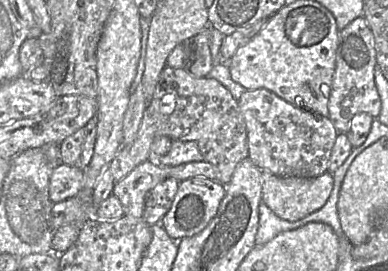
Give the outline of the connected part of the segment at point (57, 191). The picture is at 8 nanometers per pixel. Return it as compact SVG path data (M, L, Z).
M57 163L49 181L49 197L53 203L76 196L84 187L83 169L76 165Z

